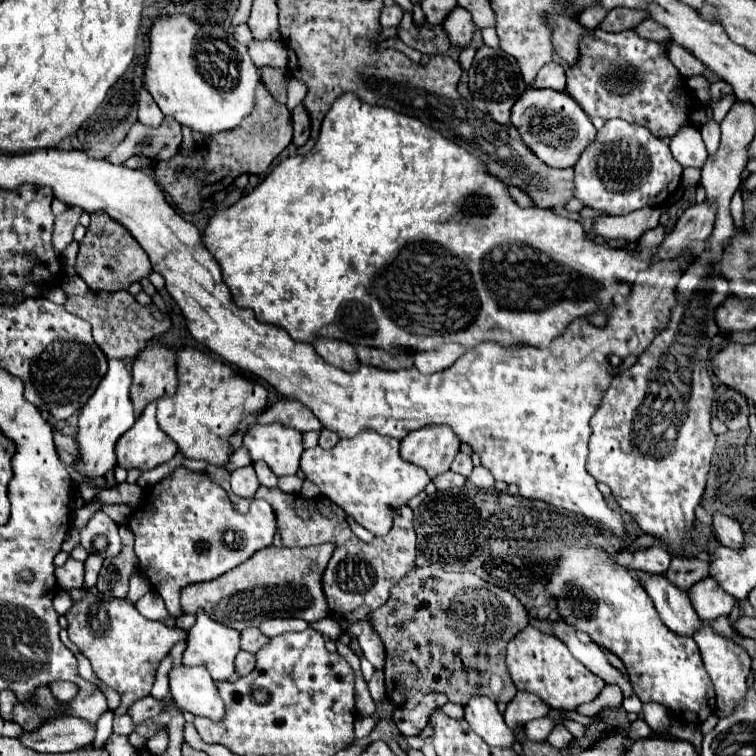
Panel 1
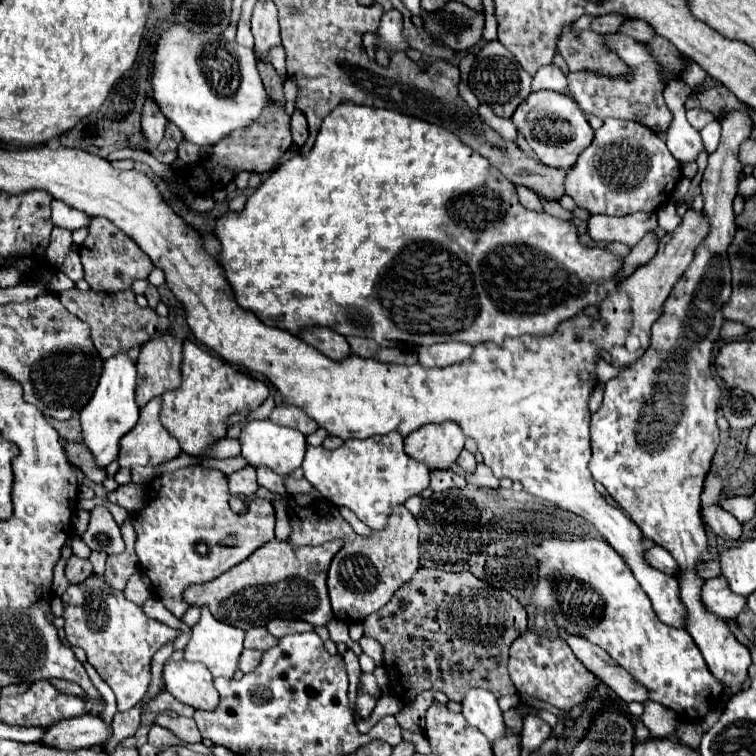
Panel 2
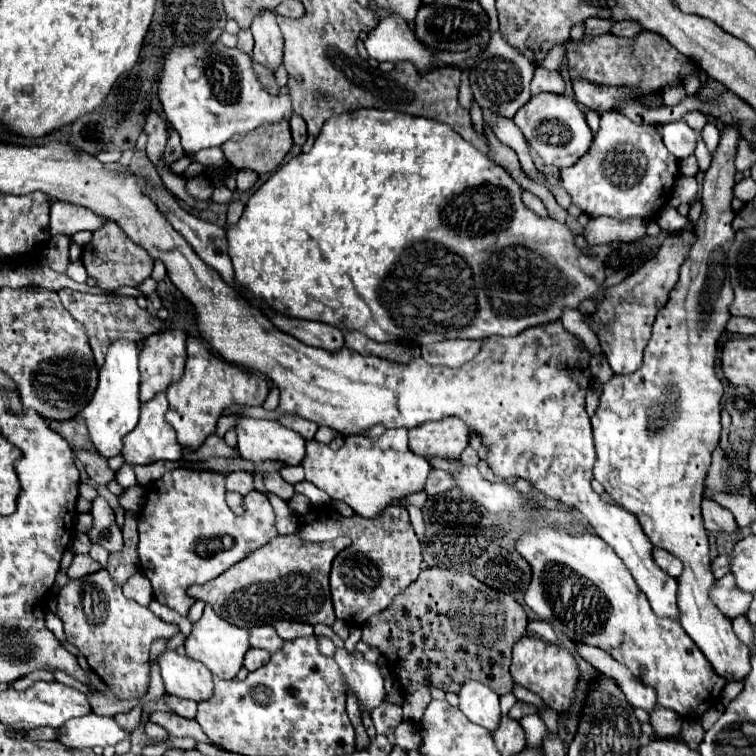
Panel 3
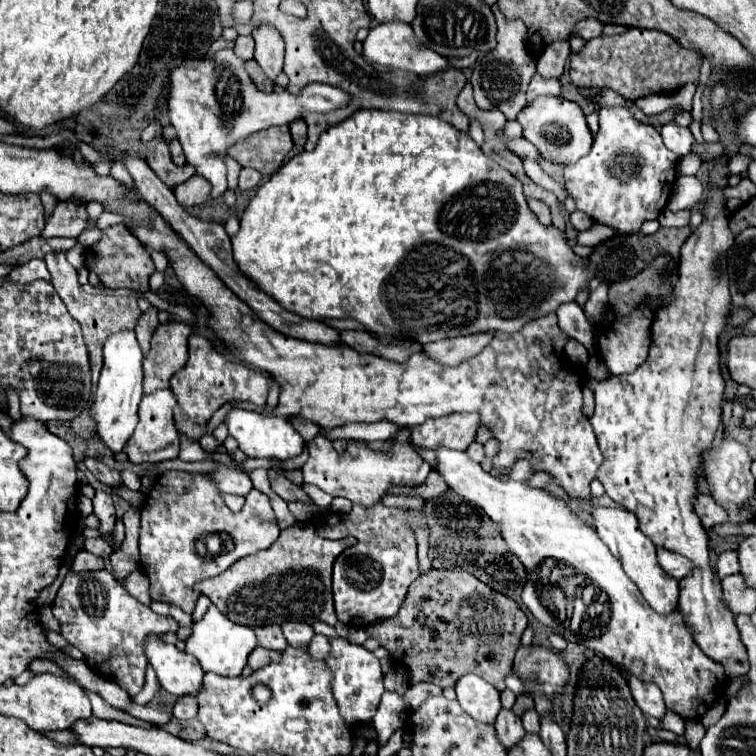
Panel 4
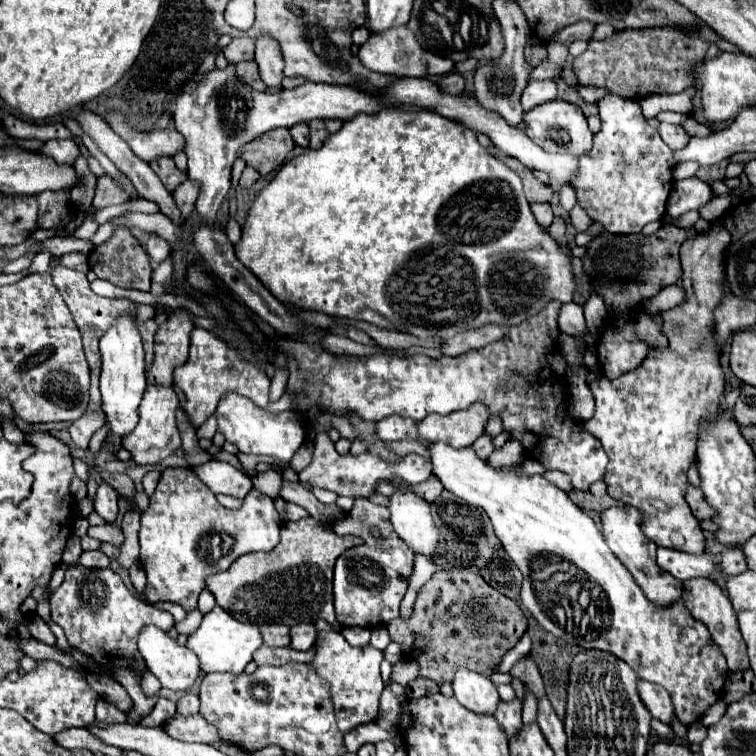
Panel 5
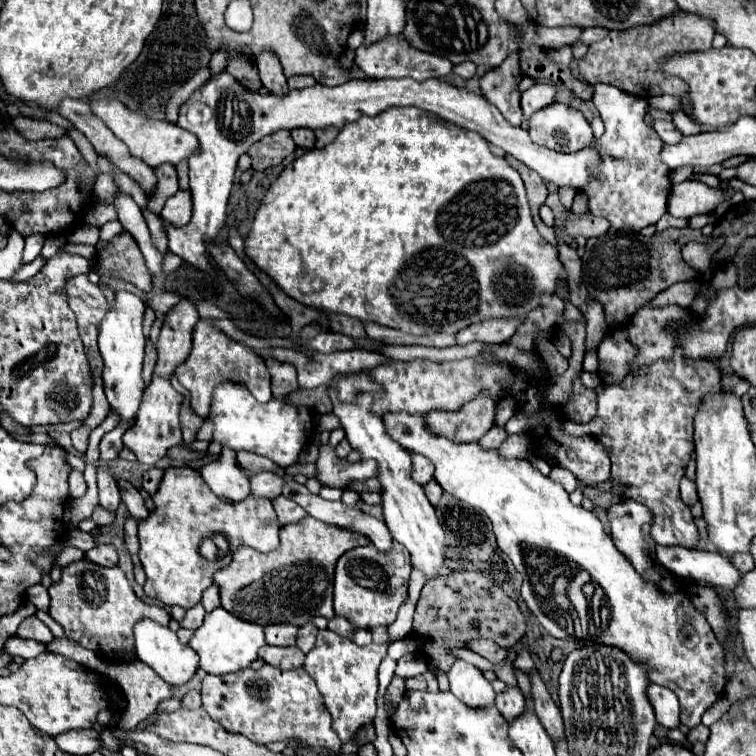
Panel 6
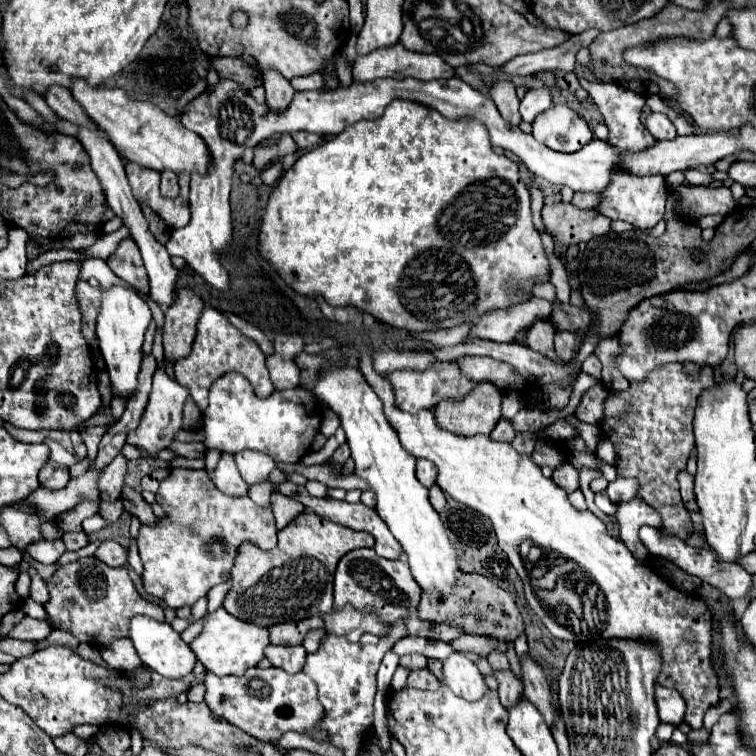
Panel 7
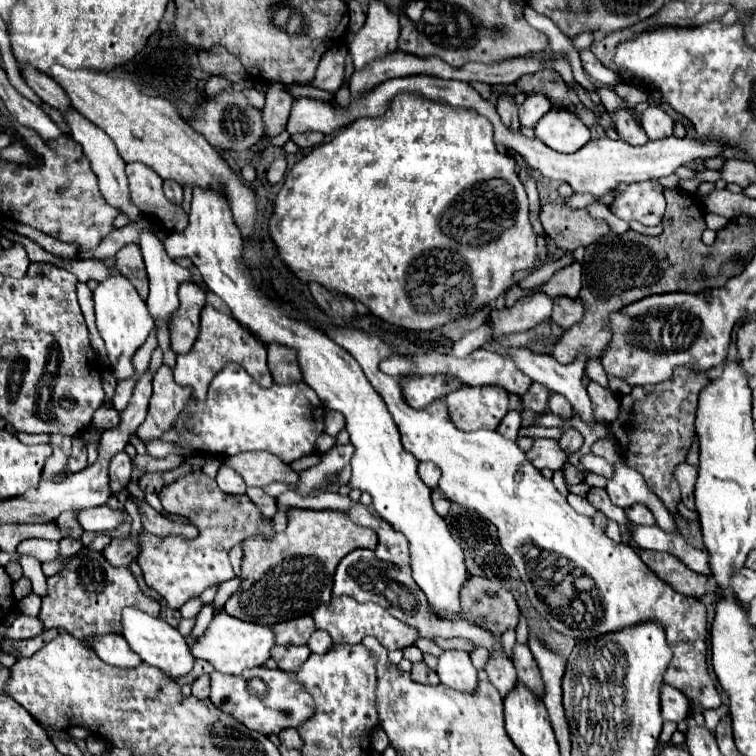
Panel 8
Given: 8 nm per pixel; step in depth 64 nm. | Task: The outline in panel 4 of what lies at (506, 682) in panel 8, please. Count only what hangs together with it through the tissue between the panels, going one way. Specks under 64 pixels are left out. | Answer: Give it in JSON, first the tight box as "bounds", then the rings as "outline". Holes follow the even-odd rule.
{"bounds":[494,710,526,750],"outline":[[[502,710],[500,716],[496,718],[494,728],[496,728],[496,738],[506,750],[512,750],[518,742],[522,742],[526,734],[520,724],[520,718],[512,710]]]}

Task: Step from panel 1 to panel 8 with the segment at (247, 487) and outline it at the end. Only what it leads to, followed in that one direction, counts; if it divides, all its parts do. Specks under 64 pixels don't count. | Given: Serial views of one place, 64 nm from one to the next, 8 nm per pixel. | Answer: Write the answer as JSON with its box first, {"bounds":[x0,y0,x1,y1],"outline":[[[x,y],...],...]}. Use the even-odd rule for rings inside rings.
{"bounds":[216,464,246,494],"outline":[[[228,464],[220,466],[220,470],[216,474],[216,482],[218,482],[220,490],[226,494],[244,494],[246,492],[246,484],[244,484],[242,476]]]}

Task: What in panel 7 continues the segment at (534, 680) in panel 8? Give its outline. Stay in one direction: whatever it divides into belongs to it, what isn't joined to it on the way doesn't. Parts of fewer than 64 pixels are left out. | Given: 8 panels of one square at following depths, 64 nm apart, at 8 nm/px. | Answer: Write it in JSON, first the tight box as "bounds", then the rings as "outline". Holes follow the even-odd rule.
{"bounds":[520,656,556,728],"outline":[[[524,656],[520,664],[522,664],[522,676],[524,676],[524,698],[538,708],[546,724],[552,728],[556,722],[556,706],[552,704],[552,694],[544,678],[544,672],[530,656]]]}

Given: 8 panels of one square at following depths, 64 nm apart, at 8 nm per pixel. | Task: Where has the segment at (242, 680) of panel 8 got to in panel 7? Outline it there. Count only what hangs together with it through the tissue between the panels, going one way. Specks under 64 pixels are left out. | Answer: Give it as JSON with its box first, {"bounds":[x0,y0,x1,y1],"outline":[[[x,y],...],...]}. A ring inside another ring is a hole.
{"bounds":[204,668,328,742],"outline":[[[250,668],[242,676],[216,676],[206,672],[204,676],[206,696],[204,702],[212,710],[212,714],[224,718],[232,726],[244,730],[262,742],[276,742],[284,732],[300,732],[308,734],[314,740],[326,742],[328,732],[320,726],[324,720],[324,708],[318,702],[316,684],[304,674],[288,674],[280,668]]]}

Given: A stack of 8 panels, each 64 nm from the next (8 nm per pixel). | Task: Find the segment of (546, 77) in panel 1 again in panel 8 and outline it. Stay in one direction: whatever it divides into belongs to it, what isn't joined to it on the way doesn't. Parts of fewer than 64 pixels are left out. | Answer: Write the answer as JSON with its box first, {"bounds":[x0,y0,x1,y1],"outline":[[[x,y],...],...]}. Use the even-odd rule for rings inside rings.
{"bounds":[520,92,552,128],"outline":[[[530,92],[526,102],[520,106],[520,124],[534,128],[534,124],[552,108],[552,102],[542,92]]]}

